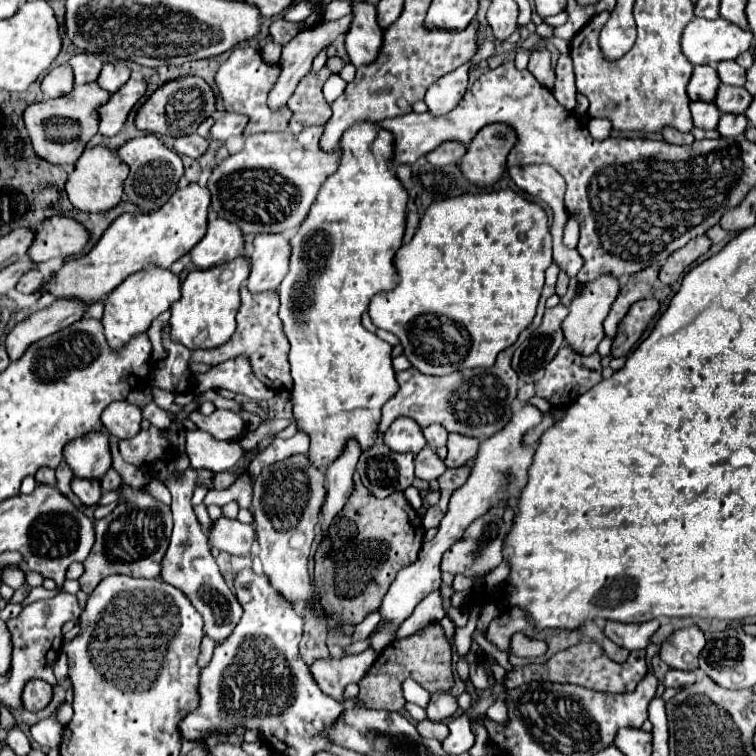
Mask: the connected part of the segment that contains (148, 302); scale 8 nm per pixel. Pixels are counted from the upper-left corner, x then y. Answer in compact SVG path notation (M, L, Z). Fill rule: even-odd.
M148 267L140 273L126 277L126 281L122 281L122 285L118 285L114 293L110 293L108 299L104 301L104 315L100 323L104 325L104 335L110 349L116 351L122 345L126 345L126 341L130 341L132 337L146 333L152 321L160 313L168 311L170 305L178 299L180 299L180 277L174 275L170 269Z

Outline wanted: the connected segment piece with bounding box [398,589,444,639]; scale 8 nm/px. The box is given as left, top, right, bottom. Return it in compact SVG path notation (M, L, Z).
M436 589L434 593L430 593L430 595L414 609L414 615L400 625L400 629L398 629L398 639L412 635L412 633L416 633L418 629L422 629L424 625L436 623L436 621L440 621L442 617L444 617L442 595L440 595L440 589Z

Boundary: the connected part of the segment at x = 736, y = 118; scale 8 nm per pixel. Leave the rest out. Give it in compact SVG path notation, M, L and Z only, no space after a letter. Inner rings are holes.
M724 113L720 117L720 123L718 123L718 131L722 137L738 137L746 131L746 125L748 125L748 119L746 115L734 115L734 113Z

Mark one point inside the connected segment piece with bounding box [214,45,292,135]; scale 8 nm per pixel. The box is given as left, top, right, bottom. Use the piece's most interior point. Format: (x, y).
(244, 80)

